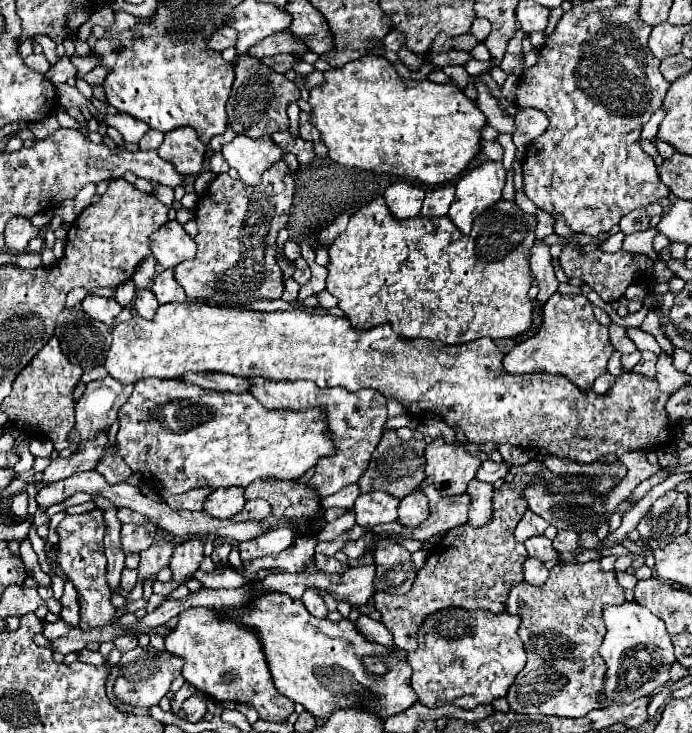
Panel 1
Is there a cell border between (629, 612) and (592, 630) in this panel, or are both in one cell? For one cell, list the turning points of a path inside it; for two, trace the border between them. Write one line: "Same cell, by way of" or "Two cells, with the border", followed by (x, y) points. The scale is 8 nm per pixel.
Two cells, with the border (604, 684), (607, 667), (599, 654), (606, 634), (602, 611), (606, 605), (623, 605), (626, 601)

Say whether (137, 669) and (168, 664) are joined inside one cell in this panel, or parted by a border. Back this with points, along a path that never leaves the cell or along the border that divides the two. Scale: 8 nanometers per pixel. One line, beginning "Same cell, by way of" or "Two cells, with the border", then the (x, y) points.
Same cell, by way of (152, 663)

